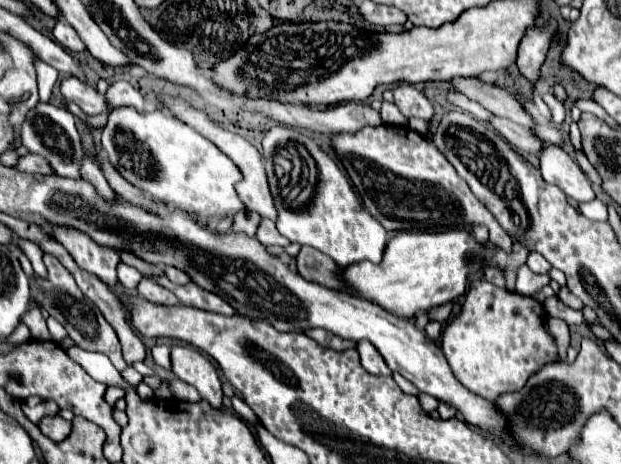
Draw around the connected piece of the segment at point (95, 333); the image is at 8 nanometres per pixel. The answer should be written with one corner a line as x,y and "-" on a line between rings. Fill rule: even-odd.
44,255
44,263
48,267
48,279
36,279
30,289
34,293
34,301
40,303
54,319
58,319
64,329
68,331
68,335
76,341
78,347
86,349
86,351
98,351
108,355
108,359
112,361
112,365
118,371
126,369
124,357
122,357
122,347
118,341
118,335
114,331
114,327
104,319
104,315
96,309
96,305
80,291
80,287
76,287
76,281
72,279
72,273
66,271
66,267
52,255

